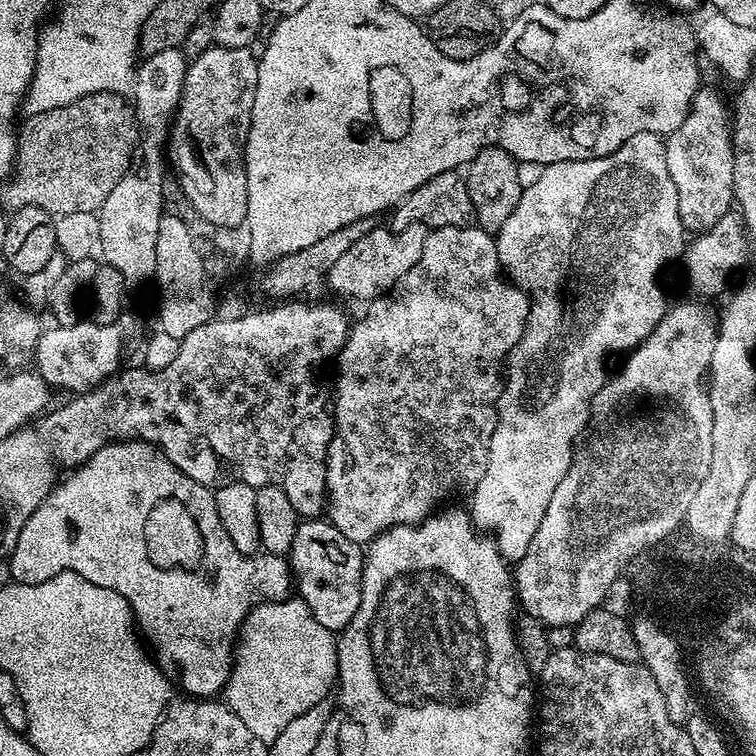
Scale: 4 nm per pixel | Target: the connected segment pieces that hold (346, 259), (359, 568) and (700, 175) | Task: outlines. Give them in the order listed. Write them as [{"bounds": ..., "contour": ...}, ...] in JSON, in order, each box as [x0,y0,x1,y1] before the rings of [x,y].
[{"bounds":[326,224,429,302],"contour":[[[424,224],[406,226],[406,230],[393,232],[387,227],[373,227],[334,266],[330,266],[326,277],[326,284],[329,284],[340,296],[357,296],[363,302],[371,302],[383,297],[389,290],[395,289],[403,277],[411,270],[411,267],[418,262],[422,256],[423,246],[429,234],[429,229]]]},{"bounds":[290,518,364,634],"contour":[[[308,518],[298,526],[290,553],[295,587],[305,609],[312,612],[326,630],[338,634],[358,614],[362,598],[364,552],[324,518]]]},{"bounds":[664,115,734,231],"contour":[[[688,115],[664,141],[667,173],[678,192],[679,217],[685,231],[708,231],[731,211],[734,202],[732,138],[716,140],[716,136],[708,136],[700,120]]]}]

